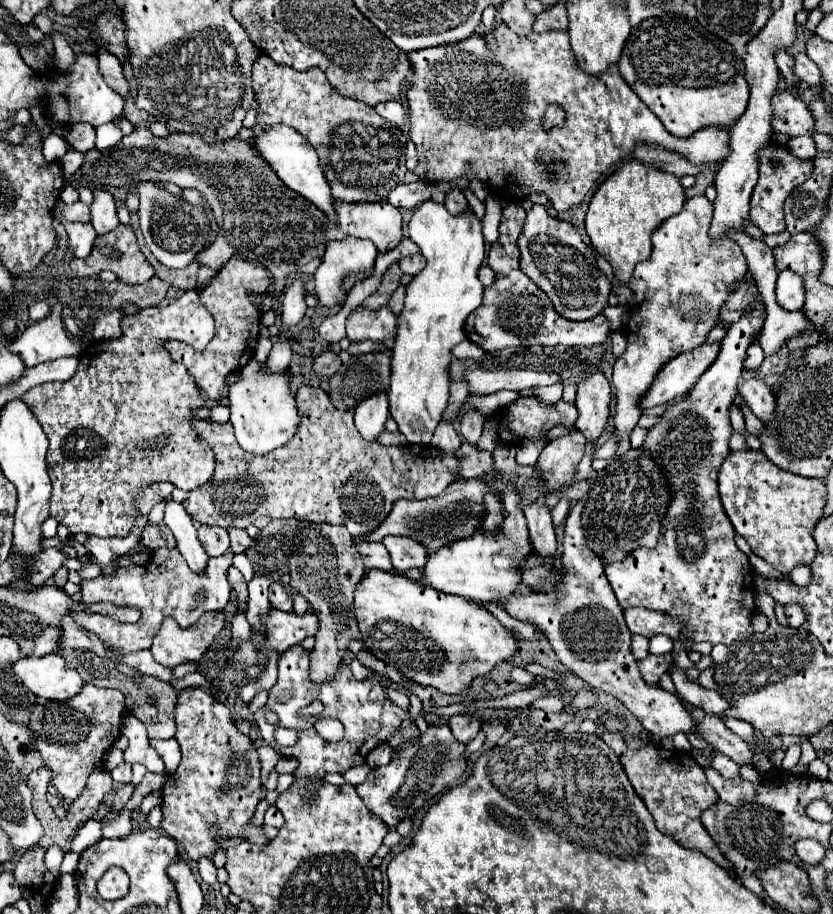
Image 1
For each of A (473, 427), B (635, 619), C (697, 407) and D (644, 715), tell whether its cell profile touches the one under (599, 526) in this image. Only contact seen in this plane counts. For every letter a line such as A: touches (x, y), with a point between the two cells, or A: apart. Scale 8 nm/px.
A: apart
B: apart
C: touches (664, 515)
D: touches (586, 535)

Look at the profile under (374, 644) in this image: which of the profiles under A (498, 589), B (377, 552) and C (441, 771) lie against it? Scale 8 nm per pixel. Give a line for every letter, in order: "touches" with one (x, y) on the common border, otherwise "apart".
A: touches (449, 593)
B: touches (380, 569)
C: apart

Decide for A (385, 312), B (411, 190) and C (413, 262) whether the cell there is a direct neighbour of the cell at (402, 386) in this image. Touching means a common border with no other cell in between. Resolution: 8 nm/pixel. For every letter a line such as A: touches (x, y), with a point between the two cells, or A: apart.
A: touches (396, 333)
B: touches (422, 202)
C: touches (424, 265)

